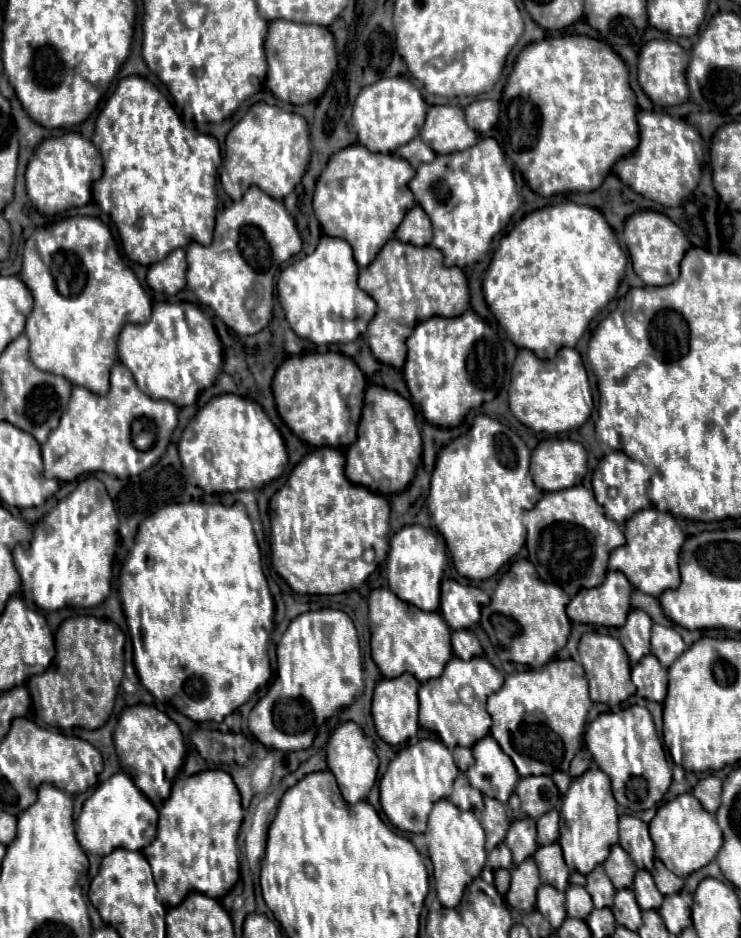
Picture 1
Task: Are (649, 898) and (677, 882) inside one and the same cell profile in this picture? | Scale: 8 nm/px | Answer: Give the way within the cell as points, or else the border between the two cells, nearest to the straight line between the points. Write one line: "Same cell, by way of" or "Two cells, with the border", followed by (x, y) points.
Two cells, with the border (650, 871), (652, 878), (655, 880), (656, 888), (659, 888), (659, 891), (665, 897)

